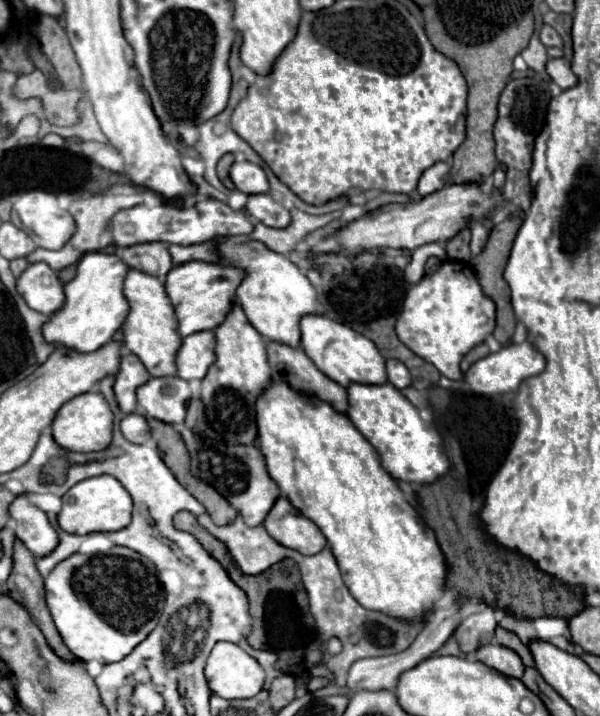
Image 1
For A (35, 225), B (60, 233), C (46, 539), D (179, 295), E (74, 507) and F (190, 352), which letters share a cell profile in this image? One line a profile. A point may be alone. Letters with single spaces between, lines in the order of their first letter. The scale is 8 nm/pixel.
A B
C
D
E
F

